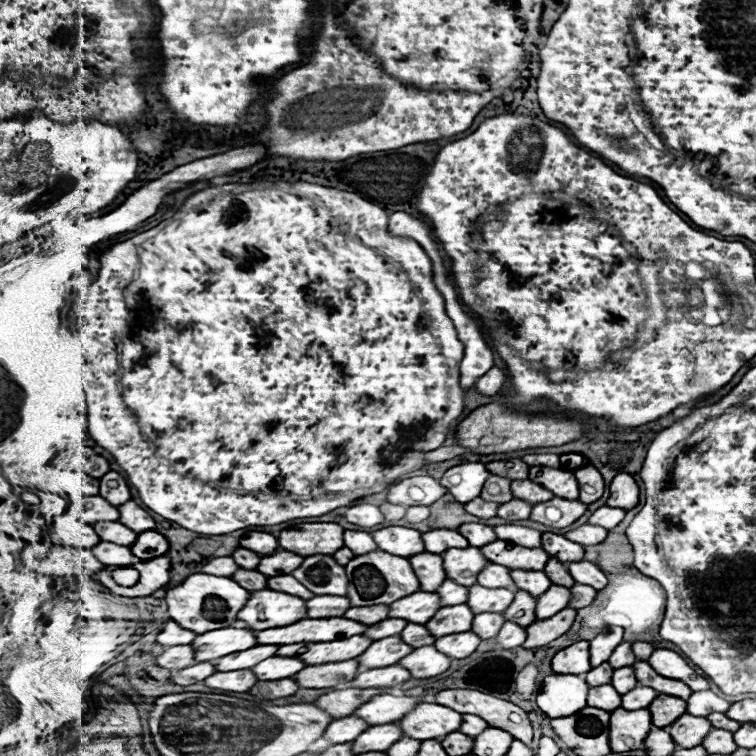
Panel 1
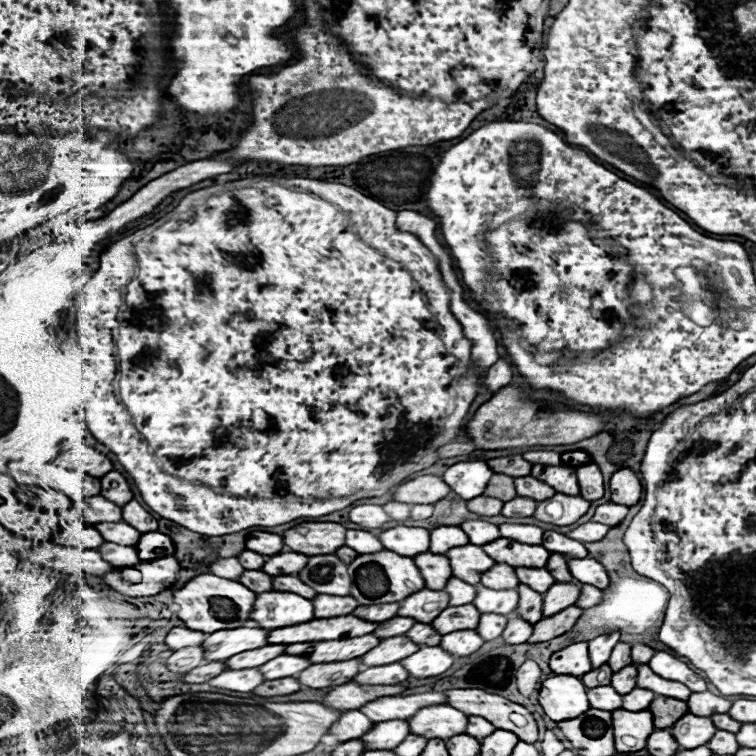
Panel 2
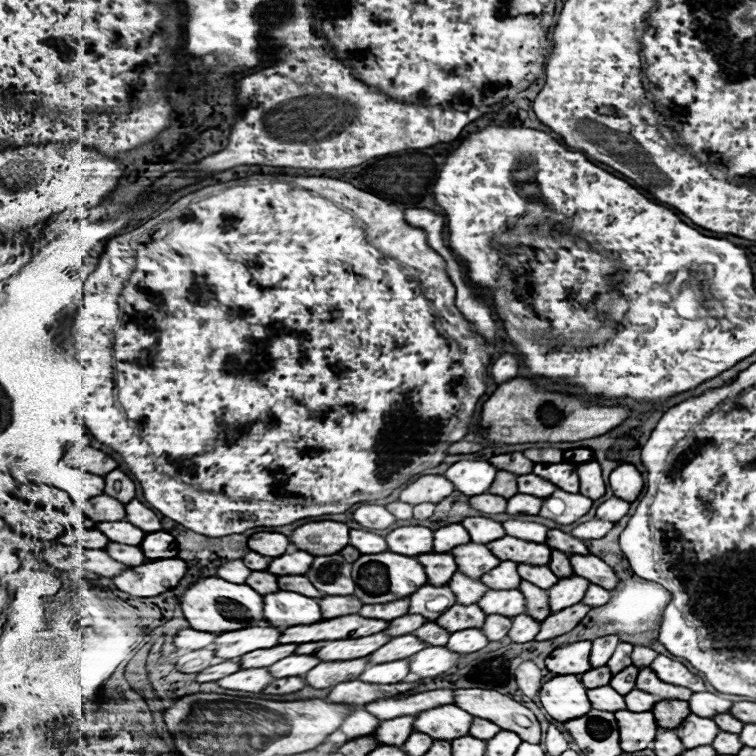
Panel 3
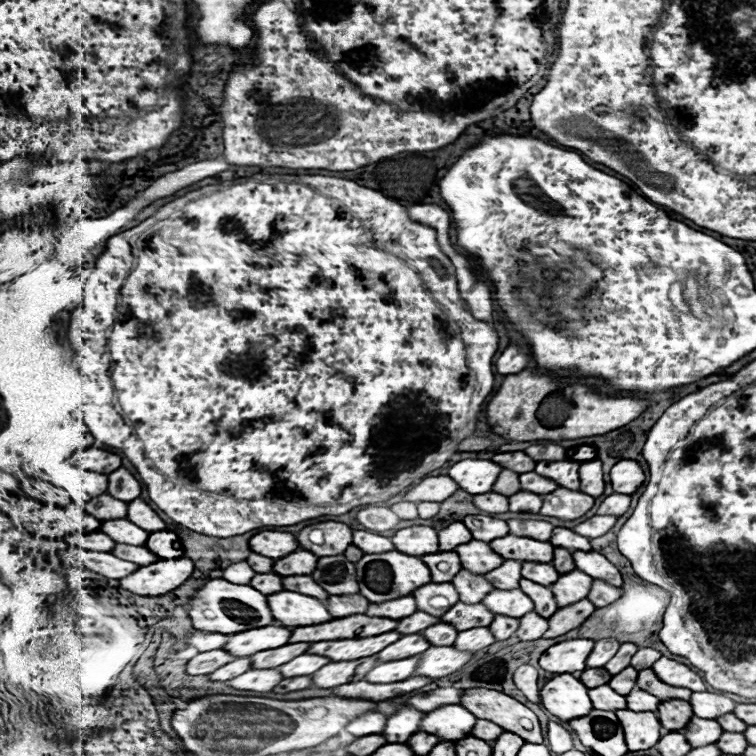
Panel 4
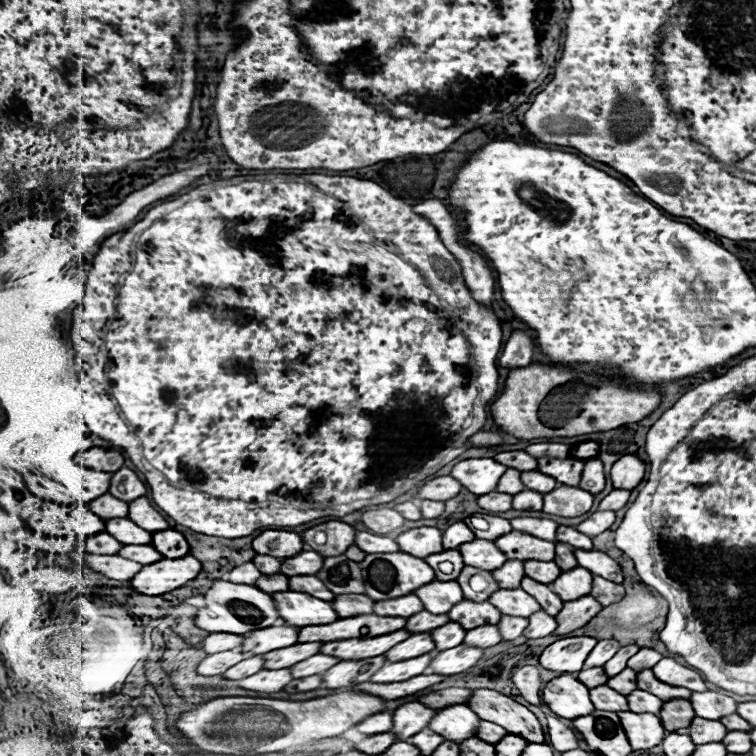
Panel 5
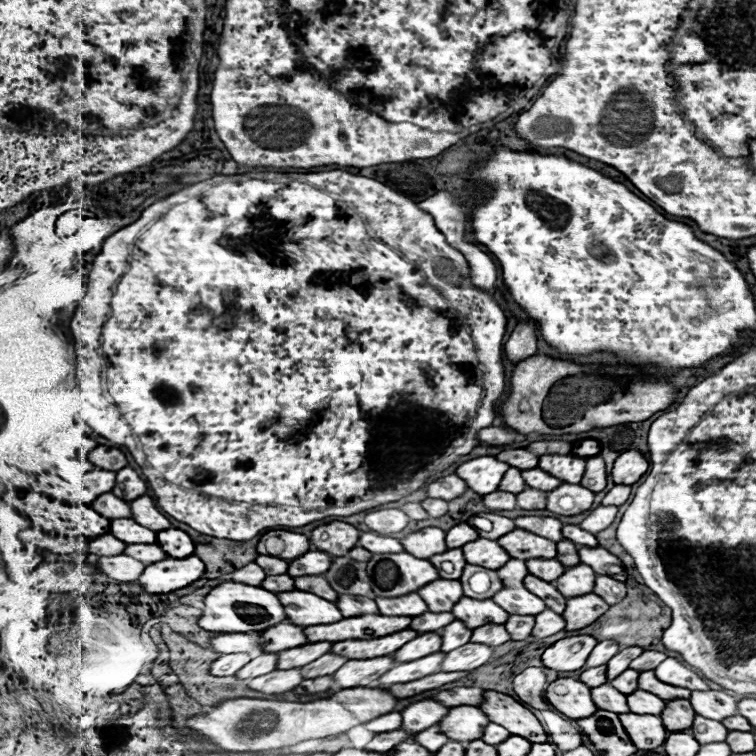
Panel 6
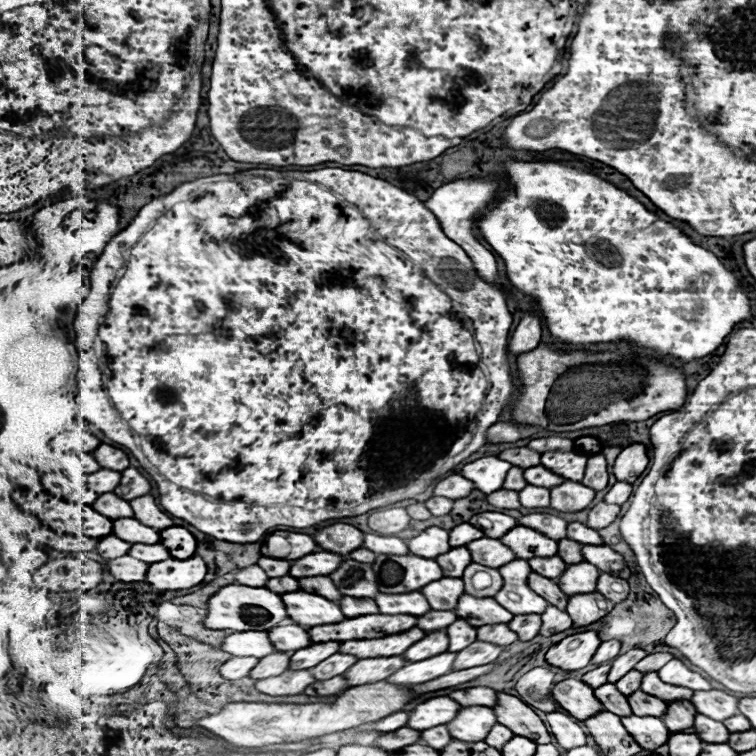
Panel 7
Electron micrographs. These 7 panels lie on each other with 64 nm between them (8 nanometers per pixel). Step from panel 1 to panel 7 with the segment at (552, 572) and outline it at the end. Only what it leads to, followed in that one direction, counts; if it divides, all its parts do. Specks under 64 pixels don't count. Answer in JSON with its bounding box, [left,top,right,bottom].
[558,538,584,564]

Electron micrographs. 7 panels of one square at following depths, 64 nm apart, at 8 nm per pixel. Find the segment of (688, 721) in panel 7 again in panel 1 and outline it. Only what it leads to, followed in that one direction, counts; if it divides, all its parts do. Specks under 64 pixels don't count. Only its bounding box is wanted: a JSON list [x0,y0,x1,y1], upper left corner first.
[648,696,686,728]

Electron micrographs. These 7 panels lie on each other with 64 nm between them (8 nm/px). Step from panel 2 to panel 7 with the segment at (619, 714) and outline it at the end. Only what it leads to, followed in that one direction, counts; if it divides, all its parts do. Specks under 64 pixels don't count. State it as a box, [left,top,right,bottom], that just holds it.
[622,716,668,750]

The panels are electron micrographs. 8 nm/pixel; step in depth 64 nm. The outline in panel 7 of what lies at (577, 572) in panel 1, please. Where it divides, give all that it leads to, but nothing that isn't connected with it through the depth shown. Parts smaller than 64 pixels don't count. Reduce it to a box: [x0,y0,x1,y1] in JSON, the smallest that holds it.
[582,544,630,578]

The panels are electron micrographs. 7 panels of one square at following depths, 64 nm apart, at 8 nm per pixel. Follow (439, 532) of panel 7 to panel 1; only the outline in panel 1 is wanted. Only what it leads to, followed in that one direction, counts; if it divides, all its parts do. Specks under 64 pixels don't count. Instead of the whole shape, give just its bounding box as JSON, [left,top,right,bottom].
[374,526,424,558]

